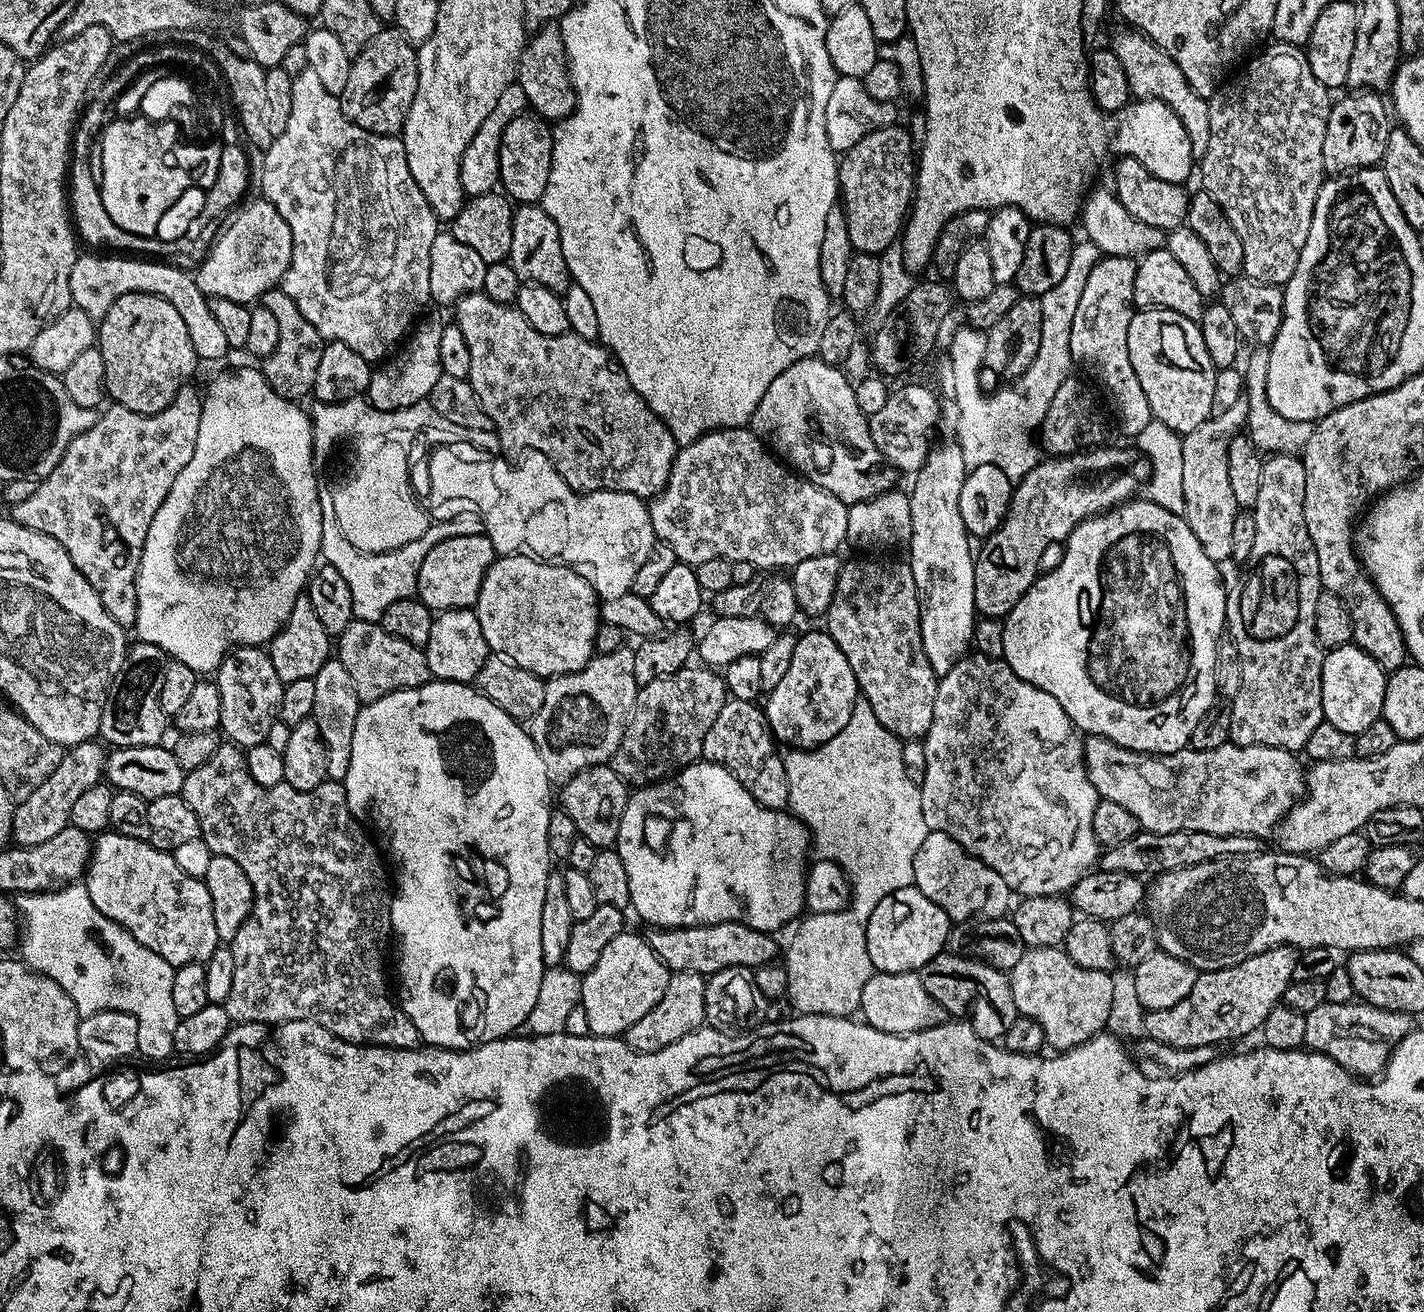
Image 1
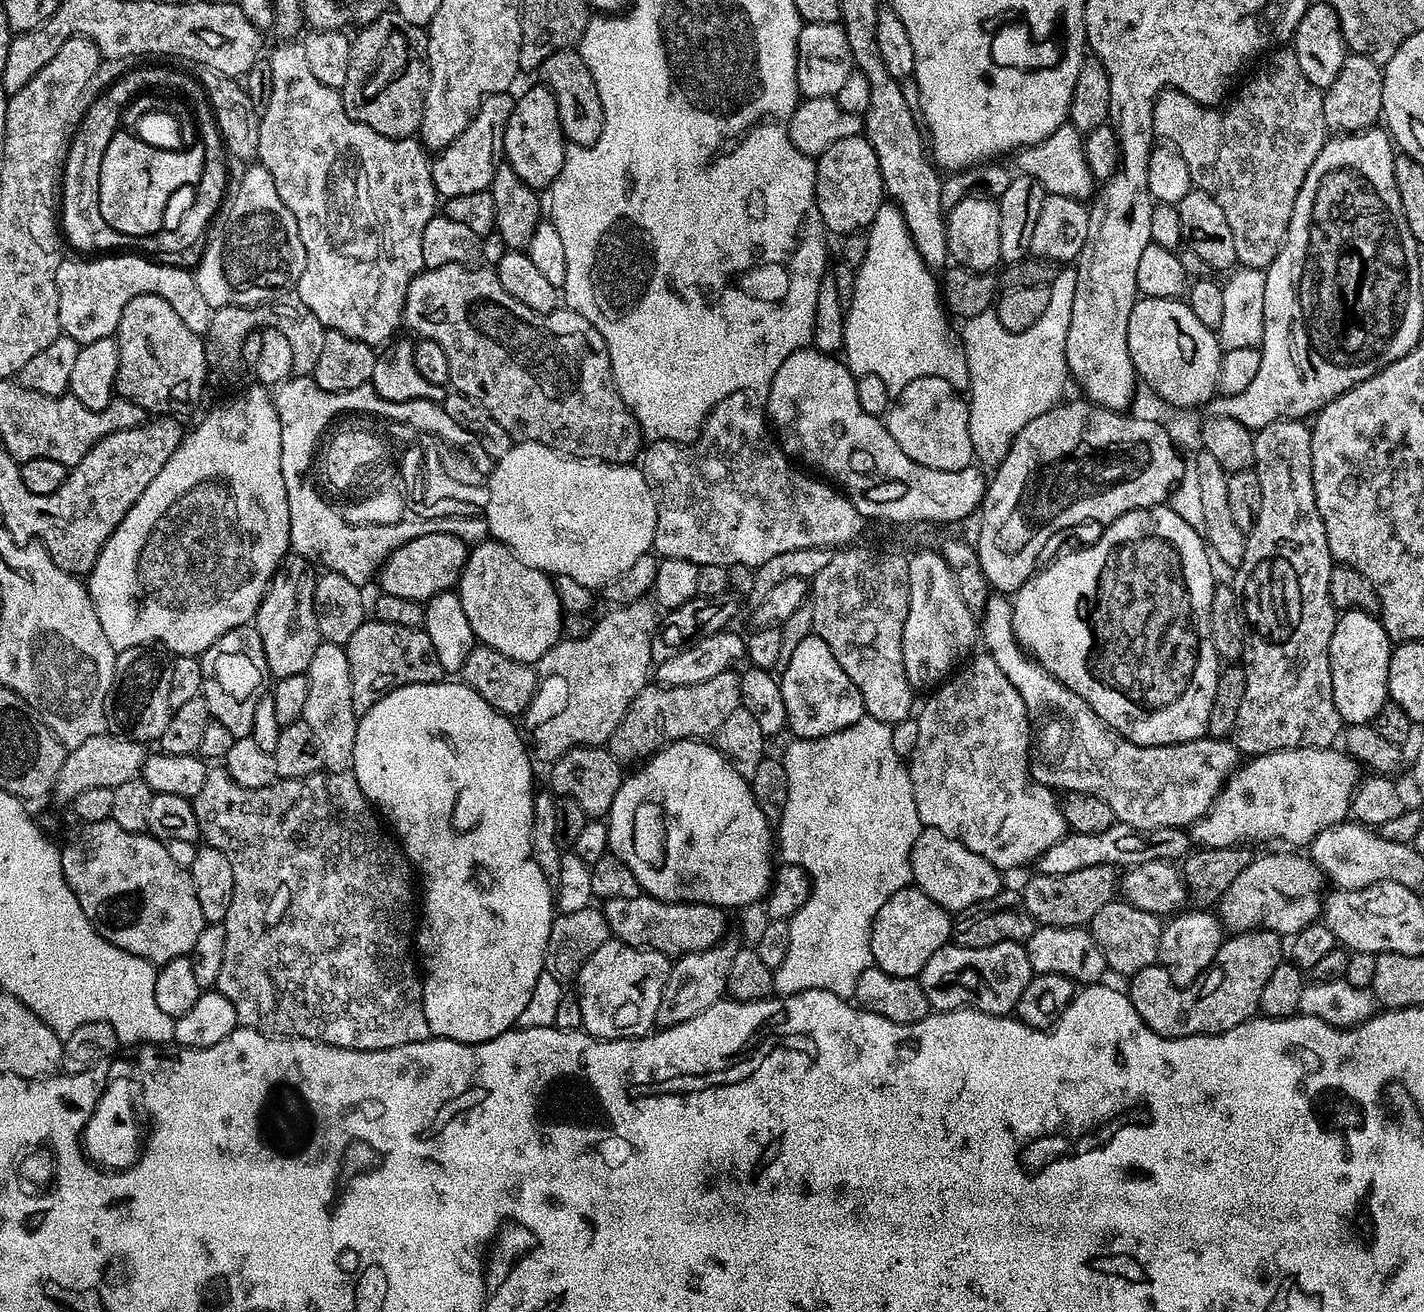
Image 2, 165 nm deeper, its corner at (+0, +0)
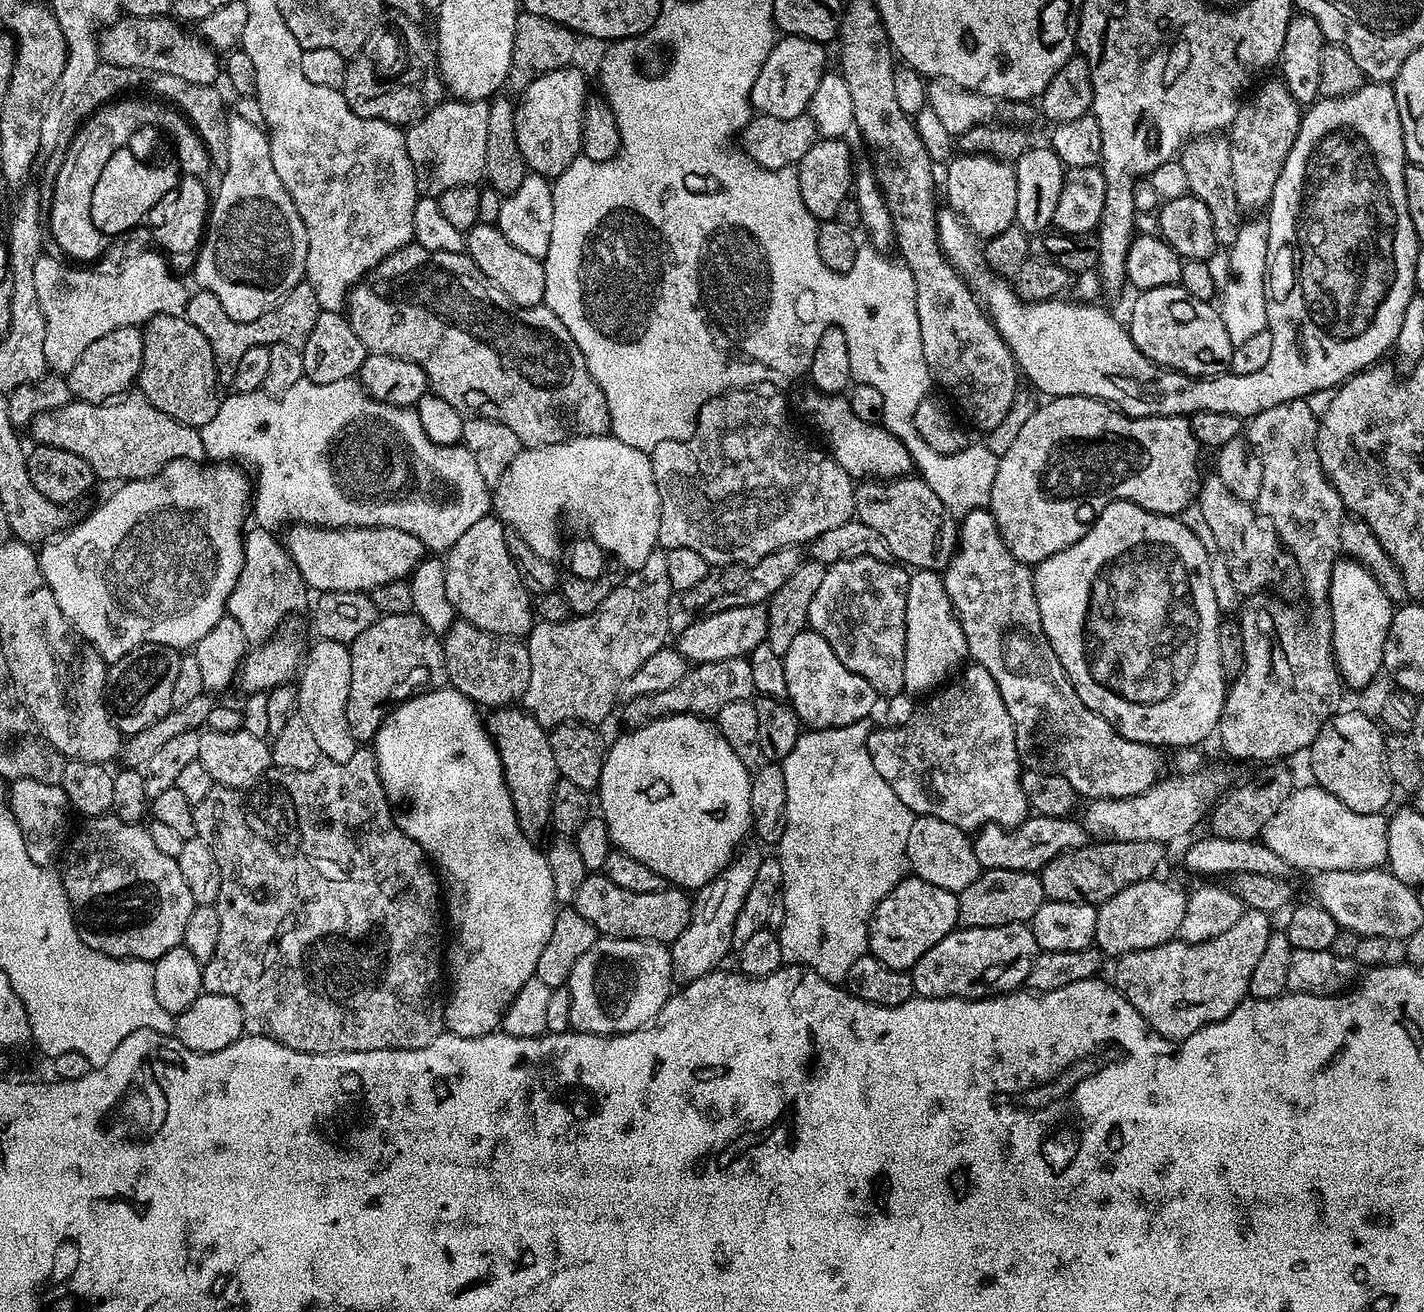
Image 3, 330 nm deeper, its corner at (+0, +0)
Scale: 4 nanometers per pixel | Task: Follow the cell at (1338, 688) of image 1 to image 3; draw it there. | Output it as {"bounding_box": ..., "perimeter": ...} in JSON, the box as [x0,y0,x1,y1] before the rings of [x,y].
{"bounding_box":[1326,558,1394,688],"perimeter":[[[1340,558],[1337,559],[1332,571],[1326,607],[1332,622],[1332,657],[1336,659],[1336,669],[1340,671],[1340,679],[1347,687],[1349,684],[1352,688],[1364,688],[1376,675],[1381,675],[1384,667],[1384,647],[1394,611],[1393,601],[1386,598],[1382,586],[1378,586],[1374,574],[1370,574],[1366,566],[1362,566],[1356,560]]]}

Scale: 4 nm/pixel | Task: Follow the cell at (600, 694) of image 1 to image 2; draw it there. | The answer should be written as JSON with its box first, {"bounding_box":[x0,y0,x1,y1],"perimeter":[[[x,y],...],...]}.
{"bounding_box":[522,602,658,762],"perimeter":[[[637,602],[613,607],[608,610],[612,612],[597,619],[594,630],[590,630],[586,638],[562,638],[553,648],[546,650],[546,654],[542,654],[542,658],[534,665],[538,683],[530,706],[522,714],[522,728],[526,733],[531,755],[537,761],[554,762],[571,748],[607,745],[618,722],[622,722],[630,702],[634,702],[643,688],[649,687],[650,673],[654,668],[652,639],[658,623],[657,609],[649,604]]]}

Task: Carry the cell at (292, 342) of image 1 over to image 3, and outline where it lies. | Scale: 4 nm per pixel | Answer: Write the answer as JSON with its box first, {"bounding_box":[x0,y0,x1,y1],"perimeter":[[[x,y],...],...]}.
{"bounding_box":[183,282,322,385],"perimeter":[[[306,282],[296,284],[266,314],[254,318],[250,322],[238,322],[222,310],[222,302],[214,298],[214,294],[196,290],[189,295],[188,305],[183,317],[194,326],[198,326],[202,338],[210,342],[210,350],[214,354],[216,378],[221,385],[231,385],[234,370],[238,370],[238,361],[242,354],[250,350],[250,346],[267,346],[285,344],[303,349],[306,338],[310,338],[310,330],[314,330],[314,322],[318,322],[318,314],[322,309],[318,306],[318,298],[314,298],[314,290]]]}

